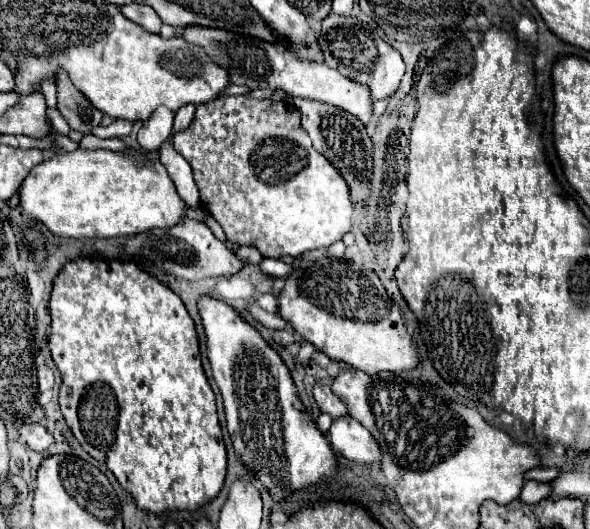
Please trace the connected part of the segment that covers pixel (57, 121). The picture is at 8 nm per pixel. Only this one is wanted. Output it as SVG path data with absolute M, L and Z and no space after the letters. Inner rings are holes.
M48 107L46 113L52 123L52 126L54 126L54 129L68 136L70 127L68 126L67 122L64 120L60 112L57 109Z

